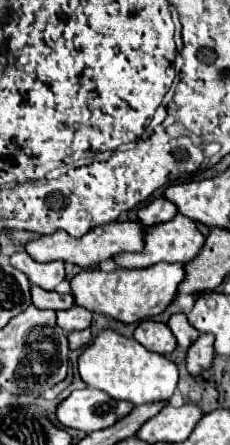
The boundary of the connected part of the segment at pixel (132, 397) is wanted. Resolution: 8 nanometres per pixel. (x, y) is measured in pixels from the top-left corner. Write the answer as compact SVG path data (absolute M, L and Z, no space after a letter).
M115 331L99 333L91 345L79 355L79 375L87 387L105 391L111 399L129 401L133 405L169 401L177 389L177 367L159 353L151 353L135 339L127 339Z

